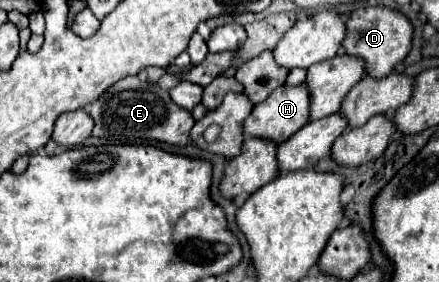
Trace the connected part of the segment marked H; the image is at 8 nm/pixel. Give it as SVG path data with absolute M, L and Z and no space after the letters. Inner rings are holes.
M282 85L274 93L270 93L270 97L266 101L258 103L252 109L252 113L244 121L244 135L258 137L258 139L280 145L308 123L308 109L310 109L310 93L308 93L306 85L298 85L298 87Z

